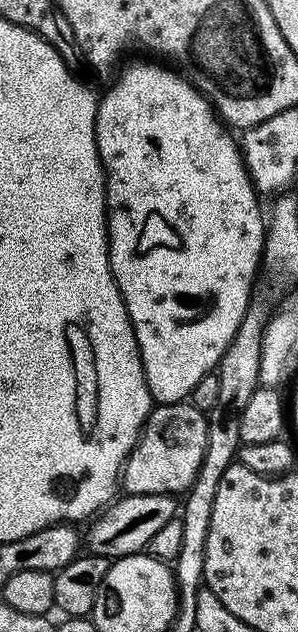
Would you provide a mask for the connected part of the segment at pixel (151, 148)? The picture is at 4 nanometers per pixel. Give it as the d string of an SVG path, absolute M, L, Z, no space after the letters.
M150 62L154 63L134 63L131 67L123 66L117 72L113 82L109 84L111 87L106 92L101 92L94 136L98 142L98 156L102 158L102 170L106 177L106 229L110 240L110 268L122 294L130 324L134 326L134 336L142 354L148 389L159 404L180 403L190 396L194 387L199 386L217 368L236 329L240 329L240 321L246 316L250 296L256 287L254 274L259 274L260 271L262 240L266 238L266 223L263 208L262 211L258 208L260 195L246 171L239 144L235 137L233 139L230 136L233 134L219 119L217 111L187 81L185 75L177 70L174 72L161 67L158 64L161 62Z

